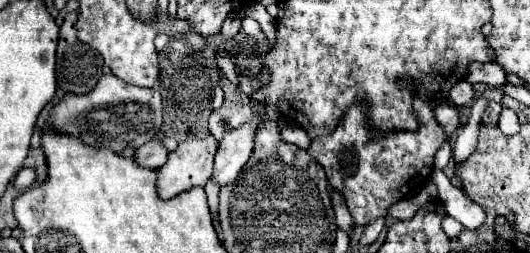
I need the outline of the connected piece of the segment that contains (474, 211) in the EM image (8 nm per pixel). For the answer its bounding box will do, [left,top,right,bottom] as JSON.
[431,170,485,228]

